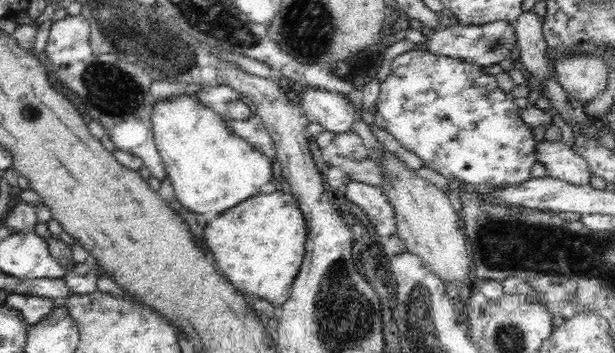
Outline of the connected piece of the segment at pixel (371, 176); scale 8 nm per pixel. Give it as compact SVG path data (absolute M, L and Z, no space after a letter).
M341 155L332 156L327 163L330 163L329 167L334 166L340 169L344 176L355 182L378 186L382 185L382 181L384 181L382 166L370 157L366 157L362 161L354 161Z

